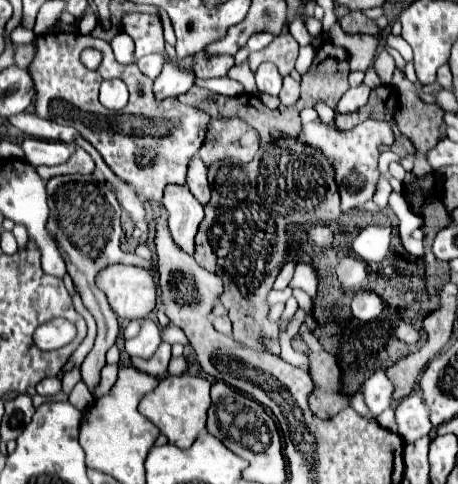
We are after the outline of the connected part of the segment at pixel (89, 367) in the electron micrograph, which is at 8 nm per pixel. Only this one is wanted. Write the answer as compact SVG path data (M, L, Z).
M65 174L65 176L53 176L47 182L49 190L49 206L51 206L51 234L57 240L57 246L63 254L63 260L67 264L67 272L77 282L83 304L89 308L89 312L97 320L97 340L93 350L87 354L87 358L81 364L81 376L87 388L93 390L99 386L101 368L105 366L105 354L113 346L119 326L117 316L111 310L105 294L95 286L95 276L101 268L109 264L121 264L125 260L131 260L133 254L125 254L121 250L121 206L115 200L113 190L99 182L93 174L81 176L81 174Z

